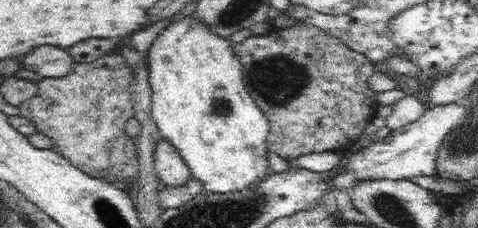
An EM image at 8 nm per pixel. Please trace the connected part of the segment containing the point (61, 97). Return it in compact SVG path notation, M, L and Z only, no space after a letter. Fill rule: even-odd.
M122 54L118 56L104 56L104 58L97 58L91 63L76 63L74 70L67 74L65 77L60 78L42 78L37 82L37 93L28 101L22 102L18 107L20 114L30 119L34 126L37 128L38 133L45 134L54 141L54 149L58 154L65 156L74 166L78 167L80 170L84 171L86 174L92 177L101 178L104 173L110 171L110 176L108 180L111 182L112 179L118 179L122 183L126 183L126 186L132 185L128 182L130 178L138 178L139 176L139 158L137 155L137 146L134 138L130 137L126 131L124 131L124 124L127 120L135 116L135 111L132 104L131 97L131 82L132 82L133 72L129 69L129 66L125 63Z

